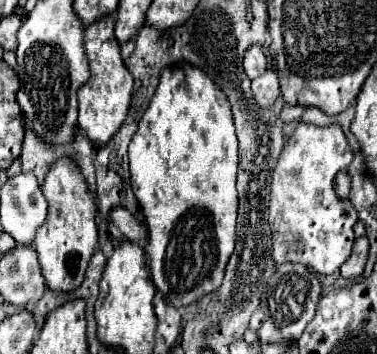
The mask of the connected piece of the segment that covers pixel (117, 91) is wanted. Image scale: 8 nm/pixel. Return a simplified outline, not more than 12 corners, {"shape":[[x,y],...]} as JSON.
{"shape":[[114,18],[84,28],[90,78],[78,126],[104,146],[128,114],[132,74]]}

